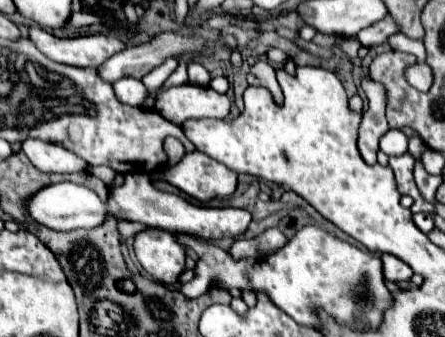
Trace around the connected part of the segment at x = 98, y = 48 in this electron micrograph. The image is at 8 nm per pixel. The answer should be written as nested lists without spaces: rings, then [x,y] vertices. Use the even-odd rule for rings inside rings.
[[[37,25],[29,27],[29,39],[43,55],[51,57],[53,61],[75,67],[103,65],[107,57],[125,49],[125,43],[111,35],[85,35],[73,39],[59,39]]]

